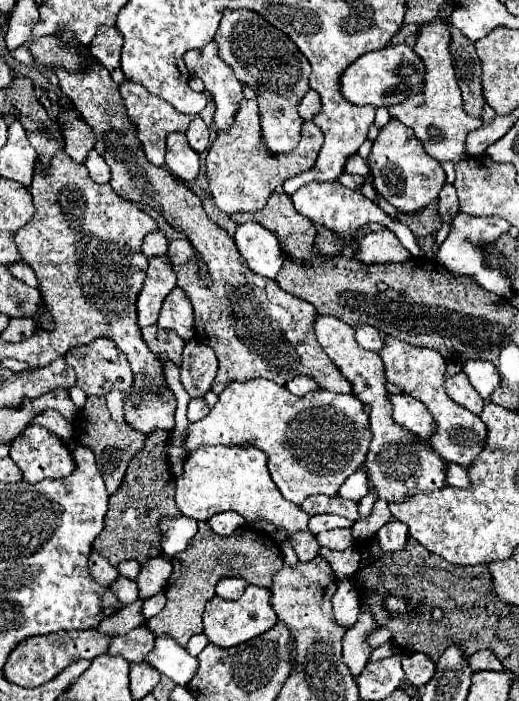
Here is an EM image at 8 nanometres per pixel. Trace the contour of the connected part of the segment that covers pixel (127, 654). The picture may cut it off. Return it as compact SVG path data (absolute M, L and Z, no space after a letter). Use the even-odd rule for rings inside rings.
M141 625L133 631L129 631L127 635L111 637L107 653L119 655L119 657L127 659L129 663L143 663L145 653L149 653L151 647L153 647L153 633Z

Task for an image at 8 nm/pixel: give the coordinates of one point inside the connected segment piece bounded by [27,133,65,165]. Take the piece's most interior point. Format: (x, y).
(43, 145)

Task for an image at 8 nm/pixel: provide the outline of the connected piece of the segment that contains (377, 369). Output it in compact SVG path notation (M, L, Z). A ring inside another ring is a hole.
M319 315L319 319L315 321L315 333L323 351L329 355L329 359L339 367L339 371L351 383L353 393L359 397L359 401L363 401L371 409L369 421L371 421L373 441L371 441L365 463L369 467L369 479L373 487L377 489L379 497L385 501L405 501L407 497L417 495L421 491L445 487L447 463L441 459L441 455L429 445L429 441L397 425L391 417L385 367L379 353L359 347L353 337L355 329L335 317Z

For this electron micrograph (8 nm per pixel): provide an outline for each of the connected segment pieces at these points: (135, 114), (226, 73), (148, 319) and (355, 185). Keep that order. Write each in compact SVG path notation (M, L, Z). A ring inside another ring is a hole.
M131 81L121 83L121 85L119 85L119 93L121 93L121 97L123 97L127 115L129 115L131 123L135 125L137 139L141 141L141 147L143 147L147 159L149 159L153 165L159 165L159 167L161 167L163 161L165 161L165 141L167 141L167 135L171 135L173 132L185 133L191 121L193 121L193 117L179 113L175 107L171 107L171 105L165 103L165 101L161 101L157 95L147 93L145 87L141 87L141 85L137 85L137 83L131 83Z
M211 41L201 49L185 53L185 65L193 77L199 77L207 91L211 91L217 105L215 123L221 131L229 129L239 101L243 99L243 85L233 75L231 67L219 57L217 43Z
M149 261L145 283L137 295L137 325L147 327L153 325L157 313L161 309L163 299L175 289L177 279L165 261Z
M343 171L341 177L339 177L339 183L343 183L343 185L349 187L349 189L359 189L359 187L365 183L365 177L361 177L361 175L351 175L351 173Z

